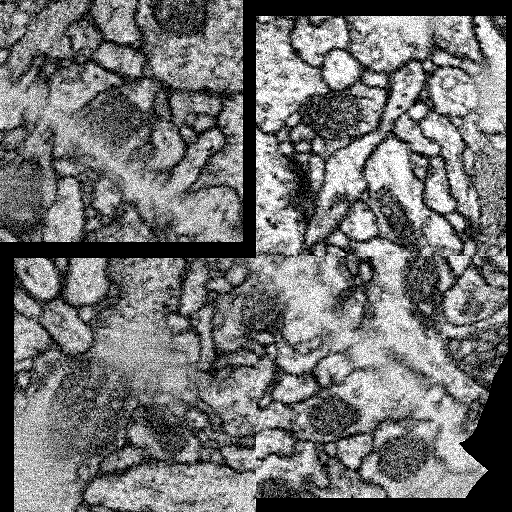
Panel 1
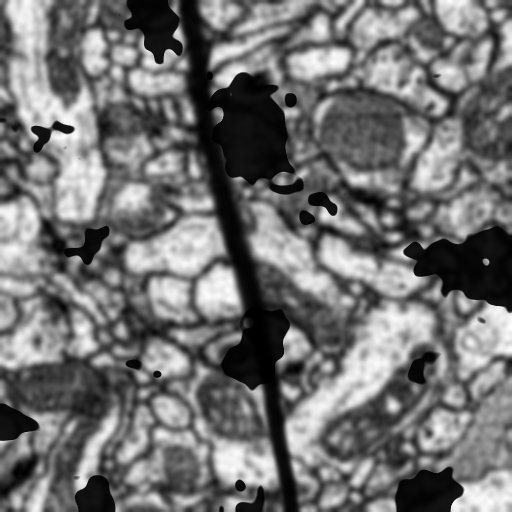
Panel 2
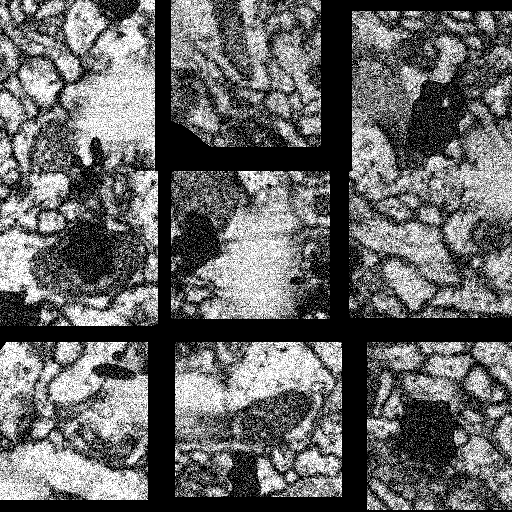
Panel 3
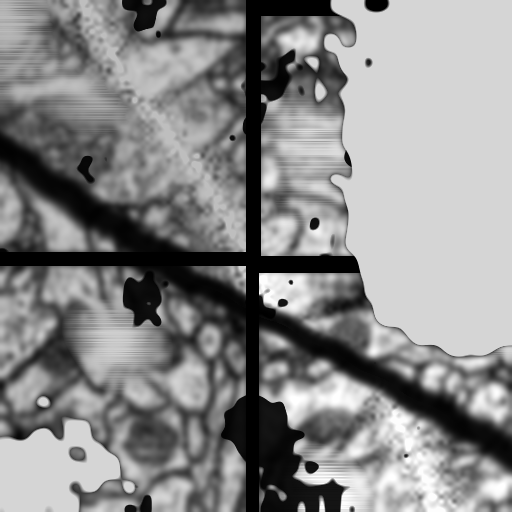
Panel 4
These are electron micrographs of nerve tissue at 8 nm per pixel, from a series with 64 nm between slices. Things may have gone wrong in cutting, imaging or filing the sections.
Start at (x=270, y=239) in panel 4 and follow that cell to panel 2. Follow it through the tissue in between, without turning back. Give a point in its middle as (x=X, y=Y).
(x=391, y=278)

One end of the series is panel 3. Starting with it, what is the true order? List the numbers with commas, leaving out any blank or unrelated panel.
3, 2, 1, 4

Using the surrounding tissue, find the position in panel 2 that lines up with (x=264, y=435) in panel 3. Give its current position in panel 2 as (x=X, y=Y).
(x=423, y=391)

